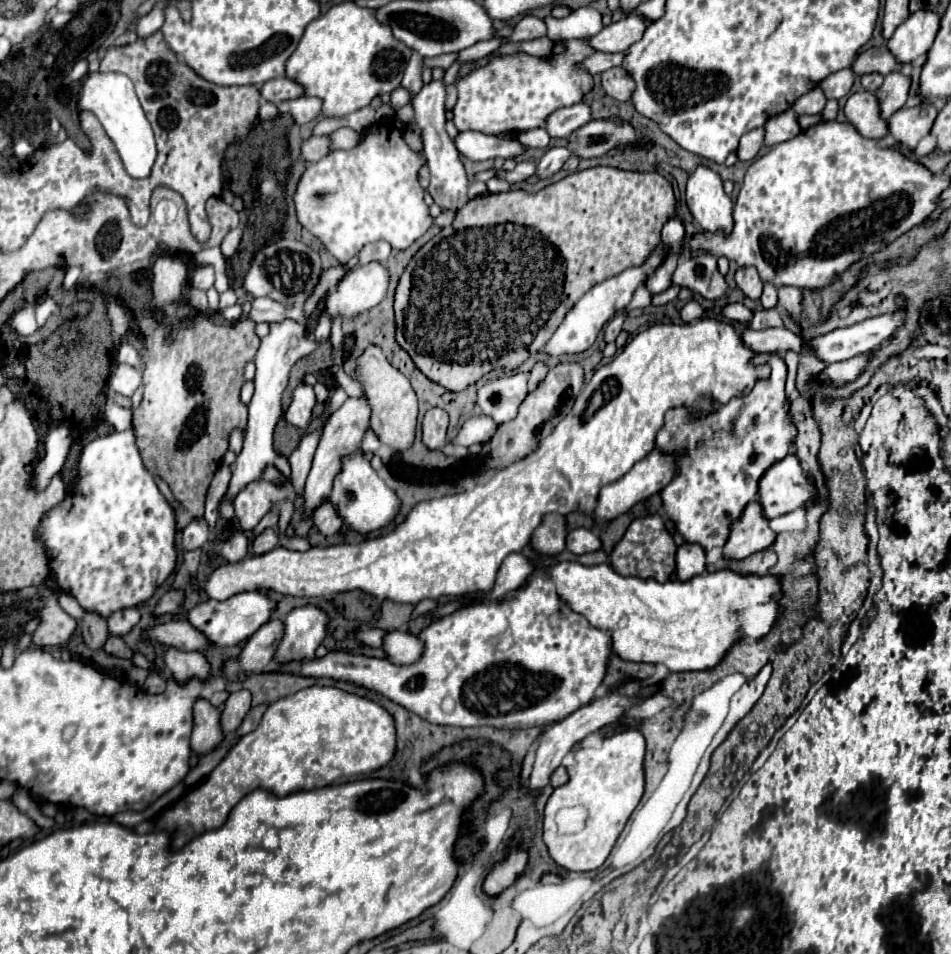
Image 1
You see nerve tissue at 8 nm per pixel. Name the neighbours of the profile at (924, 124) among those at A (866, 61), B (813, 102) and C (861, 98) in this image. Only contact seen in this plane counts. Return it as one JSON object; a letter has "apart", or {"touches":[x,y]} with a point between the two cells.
{"A":"apart","B":"apart","C":{"touches":[887,127]}}

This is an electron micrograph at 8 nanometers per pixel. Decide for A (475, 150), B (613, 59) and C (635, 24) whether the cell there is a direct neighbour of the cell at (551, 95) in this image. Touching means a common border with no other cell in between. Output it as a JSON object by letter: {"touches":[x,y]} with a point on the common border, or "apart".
{"A":{"touches":[481,132]},"B":{"touches":[586,68]},"C":{"touches":[590,44]}}

